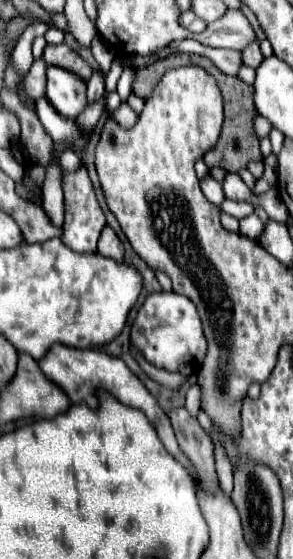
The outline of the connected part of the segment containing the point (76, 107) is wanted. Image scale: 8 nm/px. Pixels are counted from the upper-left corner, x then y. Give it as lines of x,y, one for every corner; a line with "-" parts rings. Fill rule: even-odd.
48,67
46,97
64,113
64,117
78,117
86,109
86,81
62,67

